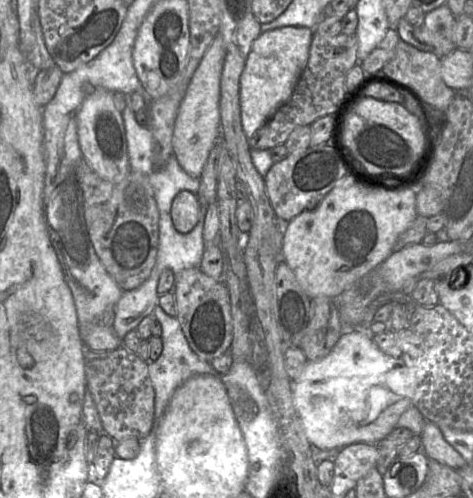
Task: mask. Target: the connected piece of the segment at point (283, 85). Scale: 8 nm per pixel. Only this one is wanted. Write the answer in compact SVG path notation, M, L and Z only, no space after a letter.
M282 27L261 33L253 42L240 77L241 124L249 139L292 96L307 66L314 29Z

